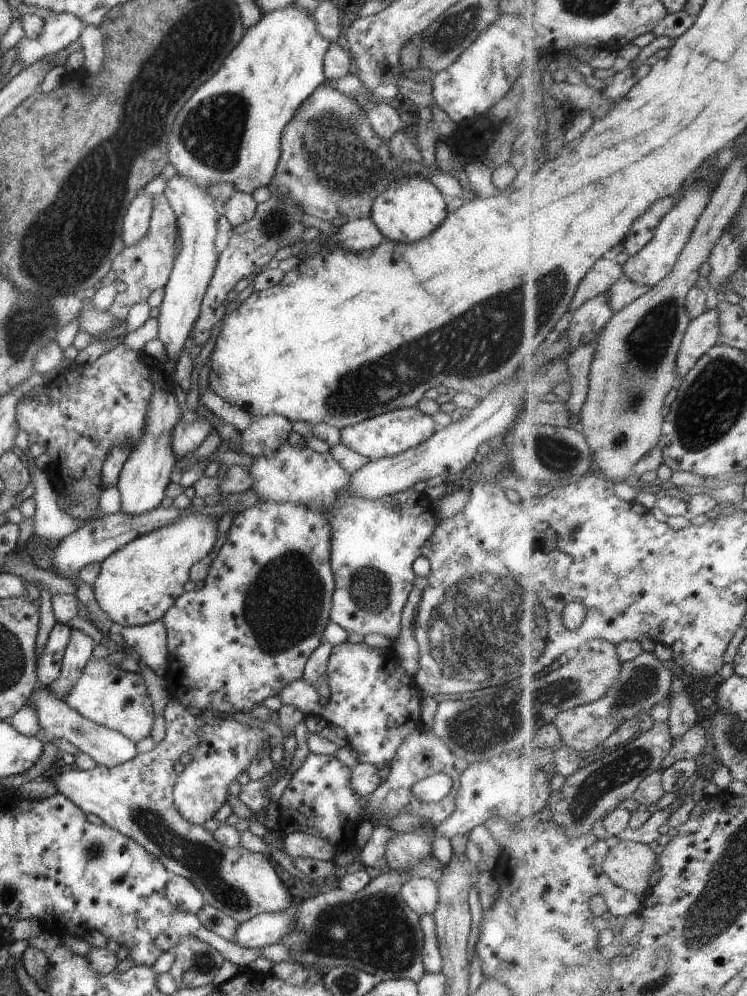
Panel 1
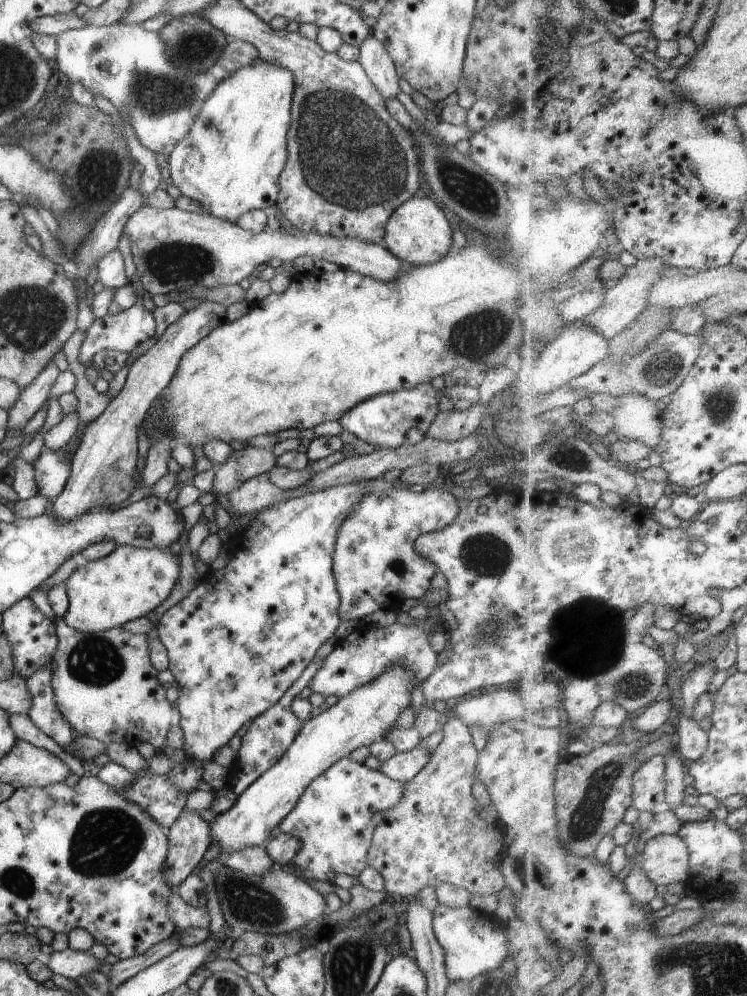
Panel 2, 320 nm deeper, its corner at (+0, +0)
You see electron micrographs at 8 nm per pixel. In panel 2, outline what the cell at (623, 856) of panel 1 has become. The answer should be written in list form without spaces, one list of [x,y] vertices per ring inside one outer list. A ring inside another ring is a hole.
[[[659,835],[645,844],[641,868],[656,885],[686,884],[690,879],[690,849],[679,835]]]

